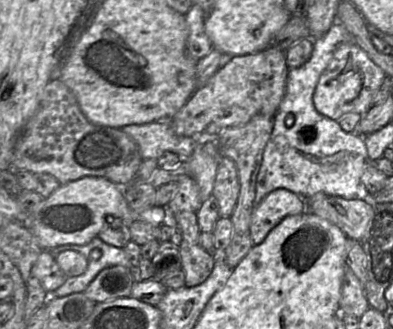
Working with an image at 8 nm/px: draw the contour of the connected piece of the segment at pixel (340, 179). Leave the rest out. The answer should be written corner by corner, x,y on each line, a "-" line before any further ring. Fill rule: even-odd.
335,20
326,34
313,40
314,49
310,59
300,67
289,69
285,95
275,114
274,126
265,146
257,175
254,207
266,195
278,188
286,188
303,197
323,192
345,199
357,198
357,189
361,184
362,173
370,162
364,136
356,132
345,132
338,121
320,114
313,104
313,94
319,78
332,60
336,48
343,42
353,40
353,36
343,23

